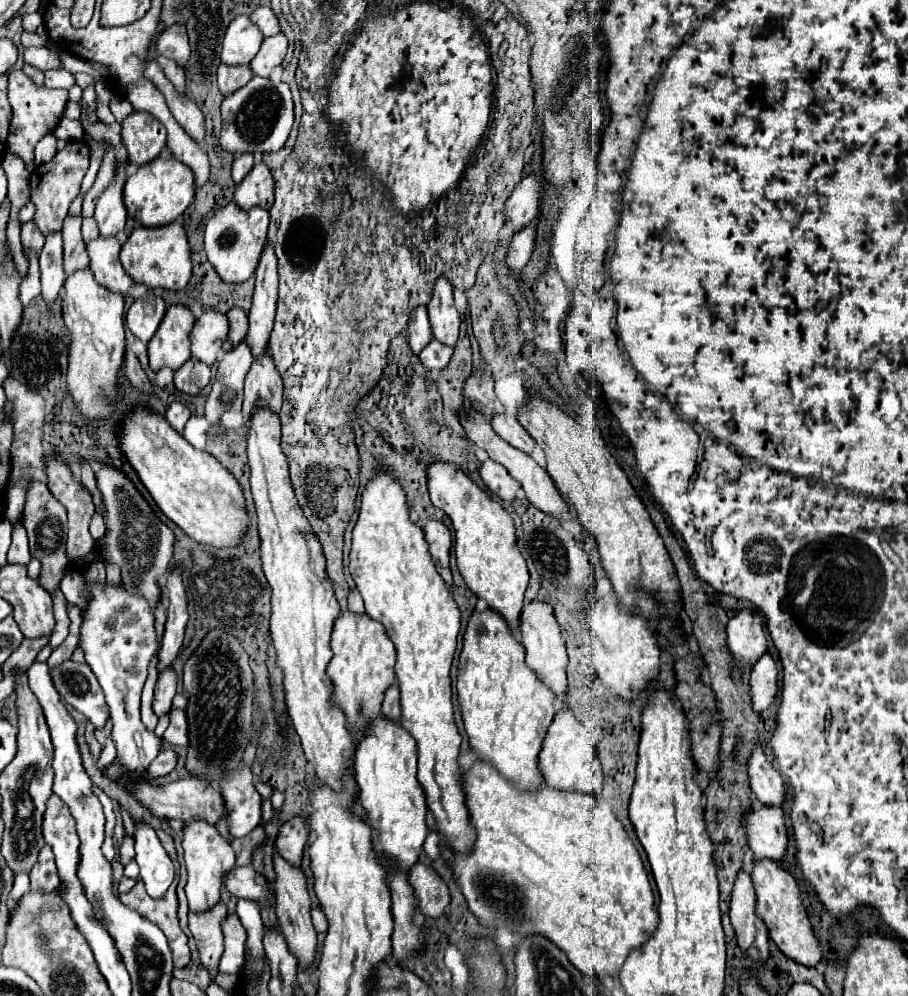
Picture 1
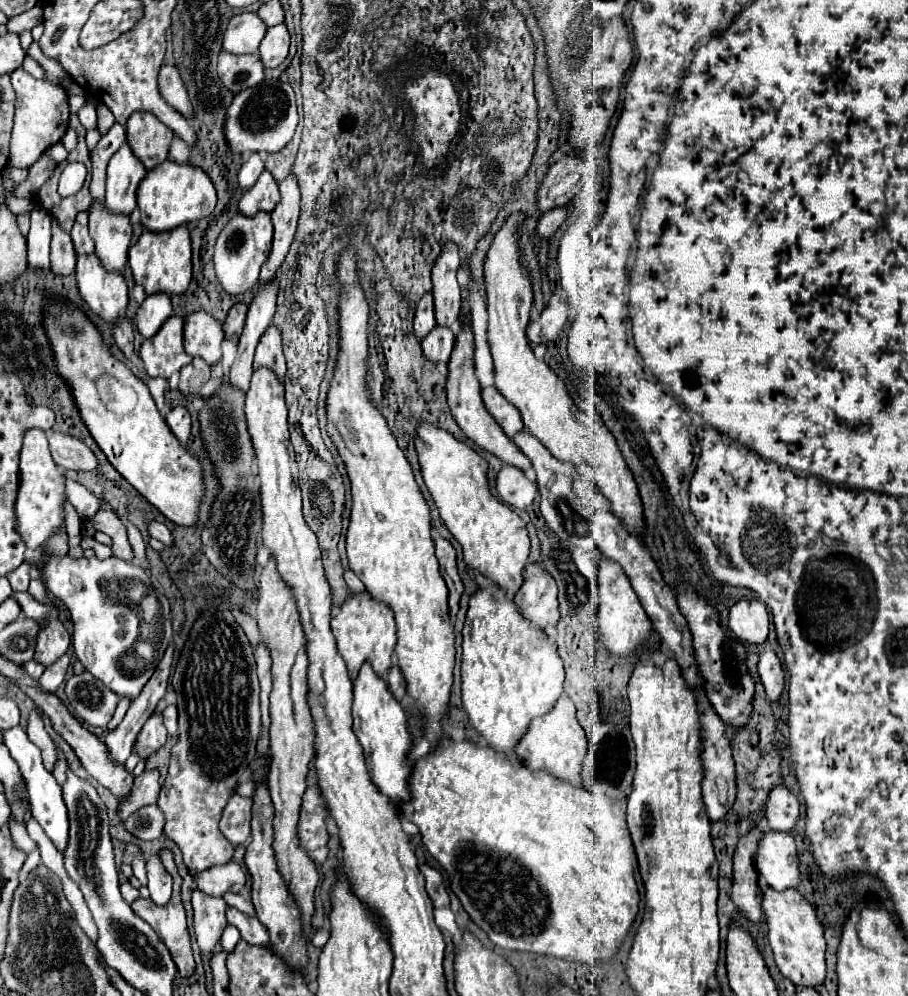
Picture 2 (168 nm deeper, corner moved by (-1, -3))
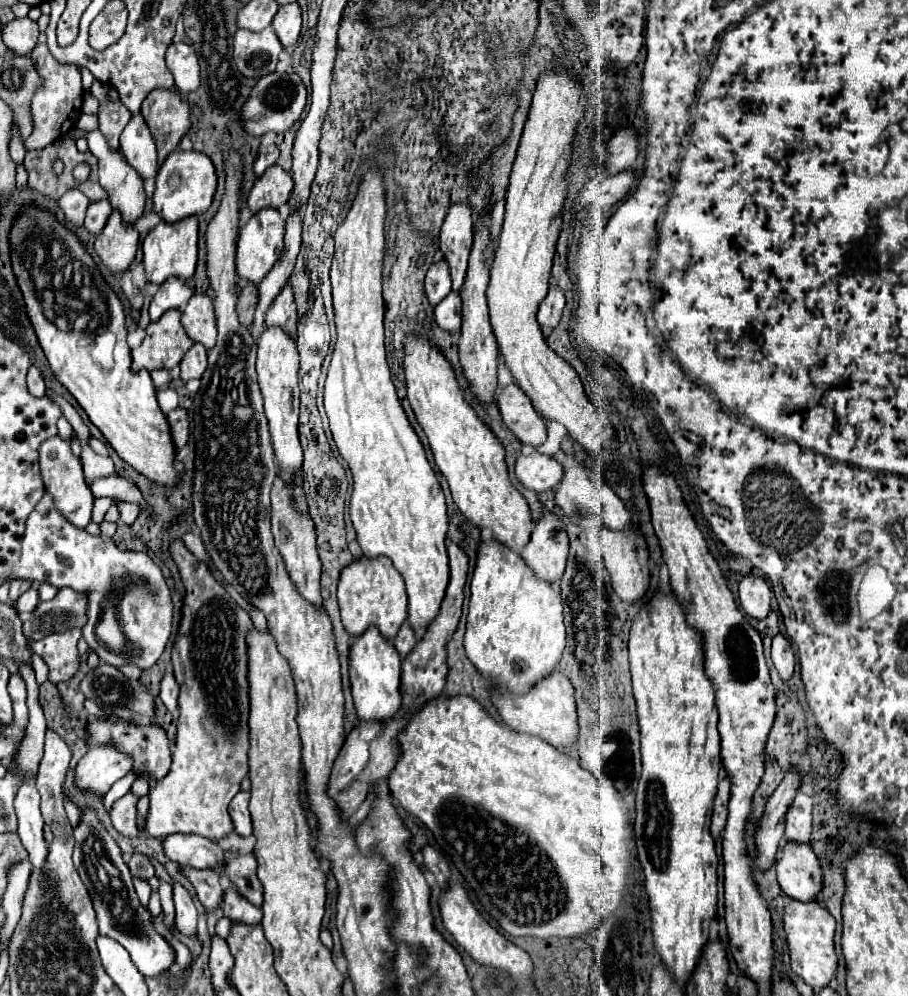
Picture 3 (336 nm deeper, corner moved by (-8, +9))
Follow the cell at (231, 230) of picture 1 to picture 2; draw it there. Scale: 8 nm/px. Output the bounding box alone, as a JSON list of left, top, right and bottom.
[215,213,273,295]

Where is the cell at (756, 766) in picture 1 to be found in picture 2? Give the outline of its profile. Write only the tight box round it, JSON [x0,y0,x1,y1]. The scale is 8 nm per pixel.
[765,785,801,833]

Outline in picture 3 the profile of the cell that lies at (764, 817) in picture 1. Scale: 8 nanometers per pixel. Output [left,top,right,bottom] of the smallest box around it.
[776,843,822,901]

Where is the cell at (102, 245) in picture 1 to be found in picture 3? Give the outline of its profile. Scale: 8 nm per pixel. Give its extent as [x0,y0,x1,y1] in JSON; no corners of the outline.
[88,131,146,225]

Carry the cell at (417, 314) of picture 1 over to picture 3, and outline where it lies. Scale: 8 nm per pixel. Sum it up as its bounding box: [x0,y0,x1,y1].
[424,259,452,307]

